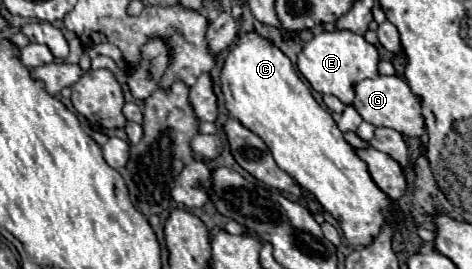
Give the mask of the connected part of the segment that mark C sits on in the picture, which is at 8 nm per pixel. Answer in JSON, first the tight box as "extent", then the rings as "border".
{"extent":[220,30,392,244],"border":[[[256,30],[238,36],[224,58],[220,86],[230,116],[266,142],[276,164],[318,198],[324,210],[340,222],[350,244],[372,242],[382,220],[392,222],[390,198],[376,188],[366,164],[344,140],[332,116],[314,100],[292,62],[266,36]]]}

